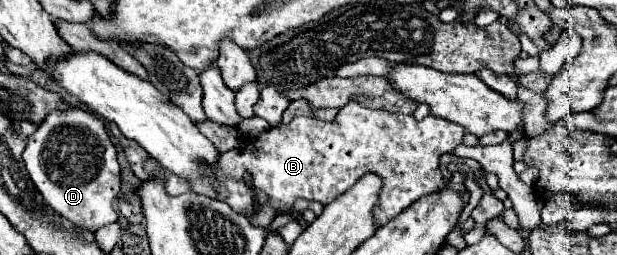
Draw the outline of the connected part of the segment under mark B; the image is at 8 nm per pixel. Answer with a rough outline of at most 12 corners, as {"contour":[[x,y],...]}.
{"contour":[[370,110],[294,116],[222,152],[214,180],[268,196],[270,228],[298,198],[328,204],[366,172],[376,220],[446,184],[456,122]]}

